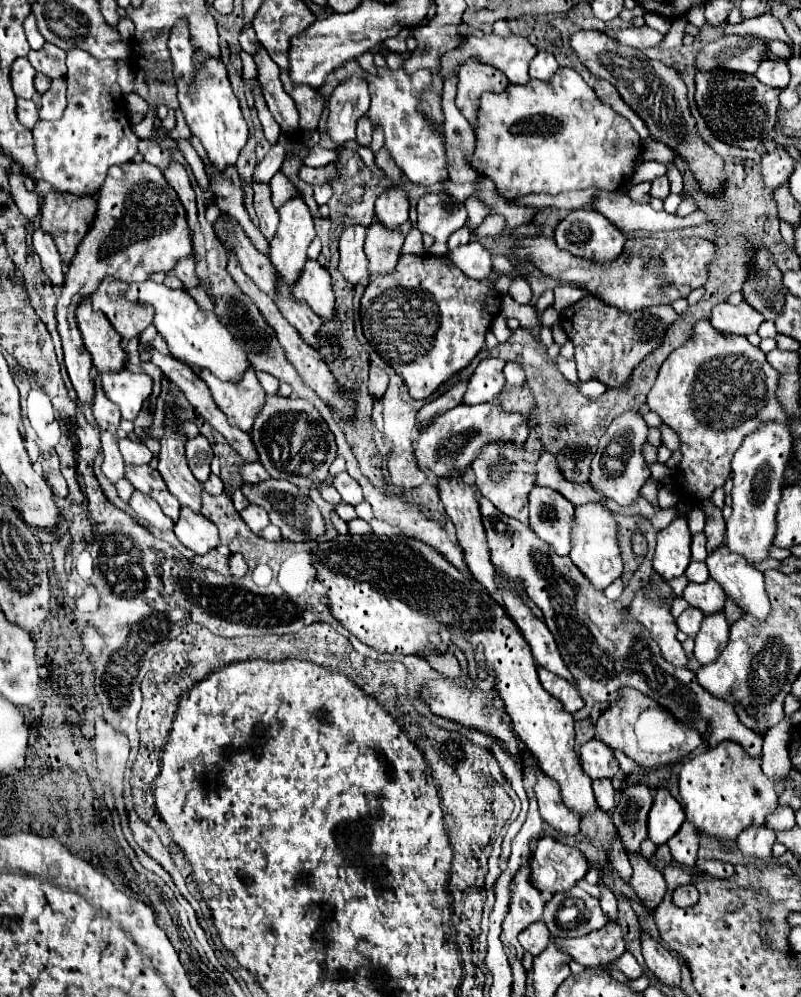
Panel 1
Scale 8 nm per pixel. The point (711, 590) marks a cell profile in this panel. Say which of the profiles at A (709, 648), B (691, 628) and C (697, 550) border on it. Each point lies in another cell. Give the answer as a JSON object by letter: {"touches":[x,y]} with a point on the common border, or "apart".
{"A":{"touches":[714,613]},"B":{"touches":[699,609]},"C":"apart"}

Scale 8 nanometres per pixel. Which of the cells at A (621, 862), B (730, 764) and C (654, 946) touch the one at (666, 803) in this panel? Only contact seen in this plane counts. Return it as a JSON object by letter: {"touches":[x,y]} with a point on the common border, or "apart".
{"A":"apart","B":{"touches":[684,810]},"C":"apart"}

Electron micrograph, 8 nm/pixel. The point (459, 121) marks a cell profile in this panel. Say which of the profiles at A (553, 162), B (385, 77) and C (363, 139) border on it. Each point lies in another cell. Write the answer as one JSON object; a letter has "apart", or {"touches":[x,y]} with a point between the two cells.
{"A":{"touches":[472,153]},"B":{"touches":[445,154]},"C":"apart"}

